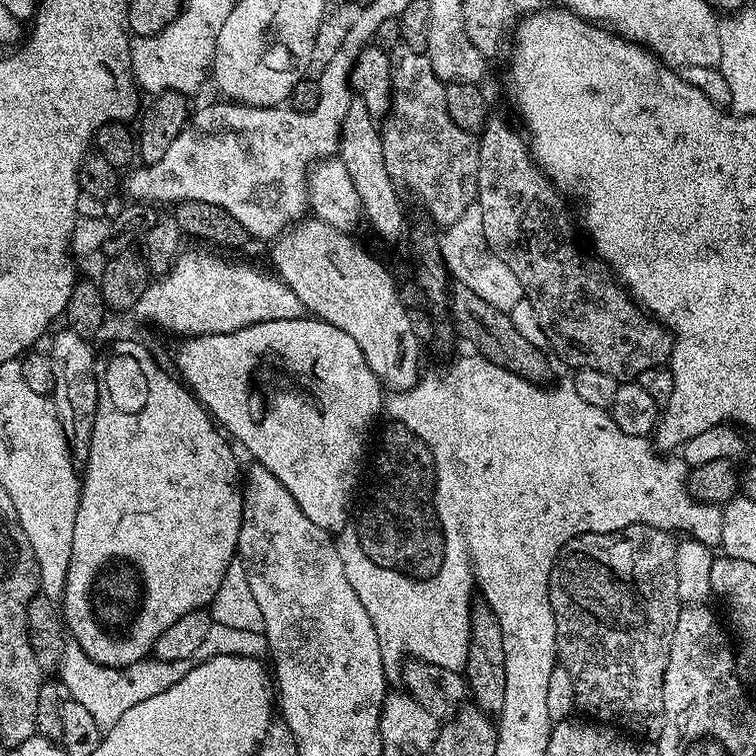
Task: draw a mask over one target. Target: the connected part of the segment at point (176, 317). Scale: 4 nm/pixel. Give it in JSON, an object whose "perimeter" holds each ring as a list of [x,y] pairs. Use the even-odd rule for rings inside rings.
{"perimeter":[[[187,252],[176,257],[176,265],[159,282],[149,283],[138,305],[138,313],[140,312],[142,319],[149,320],[152,324],[161,324],[168,332],[181,332],[181,337],[184,338],[233,332],[258,322],[301,319],[302,306],[294,290],[287,288],[283,280],[275,275],[267,276],[248,264],[227,264],[216,256]]]}

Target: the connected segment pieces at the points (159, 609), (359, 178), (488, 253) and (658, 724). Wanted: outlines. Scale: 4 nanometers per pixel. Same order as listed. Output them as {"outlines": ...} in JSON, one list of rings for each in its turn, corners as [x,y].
{"outlines":[[[[136,340],[114,341],[105,352],[102,352],[98,360],[100,381],[98,410],[94,418],[92,441],[88,444],[86,457],[88,470],[86,474],[84,473],[80,486],[78,518],[74,518],[74,546],[70,558],[70,570],[66,574],[62,615],[74,643],[82,646],[82,650],[86,650],[86,654],[102,666],[128,668],[132,664],[149,659],[153,655],[160,635],[170,630],[170,626],[174,626],[174,622],[178,622],[182,614],[199,612],[211,605],[214,594],[218,594],[218,586],[222,586],[226,570],[238,556],[236,547],[238,534],[242,530],[244,494],[241,488],[242,468],[240,472],[240,464],[236,461],[237,449],[212,419],[208,409],[175,375],[173,376],[152,357],[152,352],[146,345],[139,344]]],[[[358,98],[350,102],[350,110],[346,110],[346,118],[340,123],[340,147],[338,159],[346,166],[346,174],[350,174],[350,182],[354,182],[354,190],[364,204],[363,215],[372,223],[372,228],[384,240],[396,240],[400,236],[400,227],[404,224],[404,210],[400,206],[400,198],[396,194],[397,185],[390,178],[384,159],[382,158],[382,142],[377,117],[366,110],[364,103]]],[[[475,202],[469,204],[458,218],[458,222],[443,229],[439,242],[444,265],[448,267],[451,279],[455,283],[470,286],[470,290],[474,290],[478,298],[490,302],[490,306],[498,306],[498,310],[506,313],[524,299],[522,282],[518,282],[518,274],[514,274],[514,270],[510,270],[510,266],[502,262],[502,258],[494,255],[486,242],[486,234],[482,230],[482,210],[479,204]]],[[[649,524],[626,526],[617,532],[603,532],[602,534],[591,532],[575,536],[557,556],[556,565],[552,567],[548,583],[548,593],[556,619],[556,654],[559,663],[569,671],[570,679],[574,681],[576,708],[579,711],[589,712],[589,714],[584,714],[595,718],[599,723],[605,726],[615,726],[636,738],[658,738],[662,734],[664,725],[664,679],[666,666],[670,662],[670,646],[674,642],[674,630],[678,626],[678,614],[682,607],[676,577],[676,546],[677,541],[673,533],[663,532],[661,528],[651,528]]]]}

